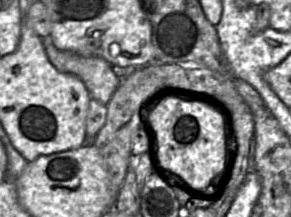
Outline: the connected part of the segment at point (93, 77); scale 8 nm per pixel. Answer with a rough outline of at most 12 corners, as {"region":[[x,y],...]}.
{"region":[[63,51],[64,72],[107,105],[122,79],[100,57]]}

